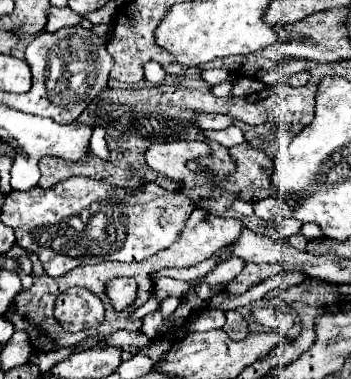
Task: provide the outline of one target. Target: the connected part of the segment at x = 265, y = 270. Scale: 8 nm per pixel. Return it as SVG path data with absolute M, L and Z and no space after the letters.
M246 263L242 273L234 281L228 283L226 291L234 293L234 295L242 295L250 287L254 287L254 285L258 285L258 283L262 283L262 281L274 277L274 275L278 275L280 271L282 271L282 267L278 263L274 263L274 265L268 265L268 263L262 263L262 265L260 263Z

